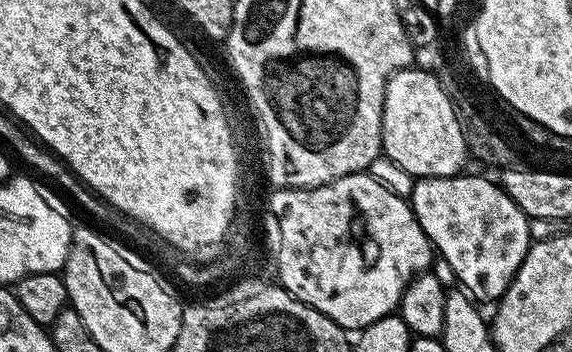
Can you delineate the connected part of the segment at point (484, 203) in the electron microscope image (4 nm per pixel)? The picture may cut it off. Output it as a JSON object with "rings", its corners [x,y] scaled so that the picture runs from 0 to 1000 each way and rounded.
{"rings":[[[801,494],[788,517],[771,506],[729,506],[722,517],[722,545],[712,563],[733,642],[757,690],[762,724],[781,739],[788,756],[797,804],[829,855],[874,855],[900,790],[914,733],[925,716],[928,668],[925,670],[927,616],[883,548],[874,520],[853,511],[848,500],[813,500]]]}

